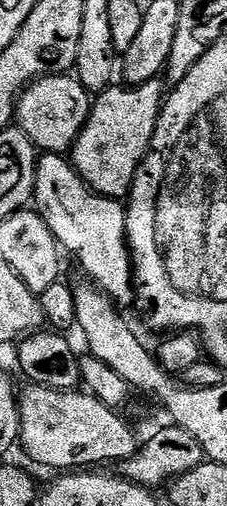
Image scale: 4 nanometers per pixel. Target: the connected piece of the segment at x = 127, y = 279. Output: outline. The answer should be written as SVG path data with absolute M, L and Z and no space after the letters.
M41 153L36 159L34 209L46 220L61 251L73 254L88 273L87 281L99 286L117 304L133 301L134 269L128 249L126 210L117 199L90 189L65 155Z

